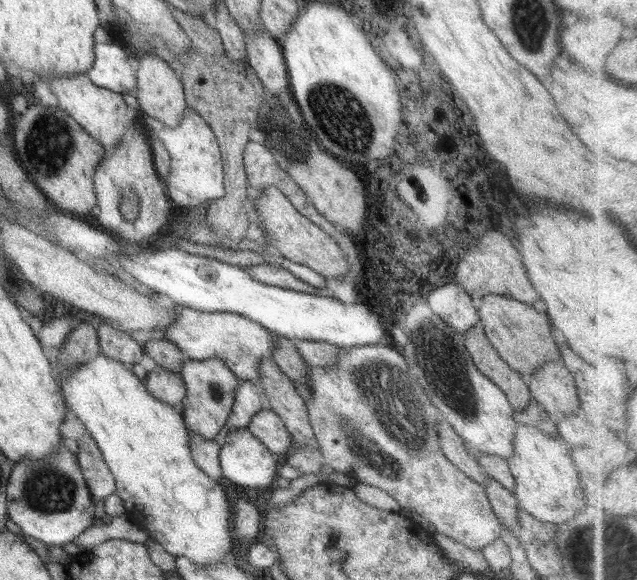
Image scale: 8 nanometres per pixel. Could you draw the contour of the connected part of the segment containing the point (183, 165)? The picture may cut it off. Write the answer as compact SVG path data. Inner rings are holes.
M187 106L182 121L175 128L168 127L164 122L149 115L146 115L142 122L158 135L158 139L170 154L170 175L163 183L166 194L174 206L191 210L206 202L216 202L224 196L225 173L220 144L212 128L194 108Z

